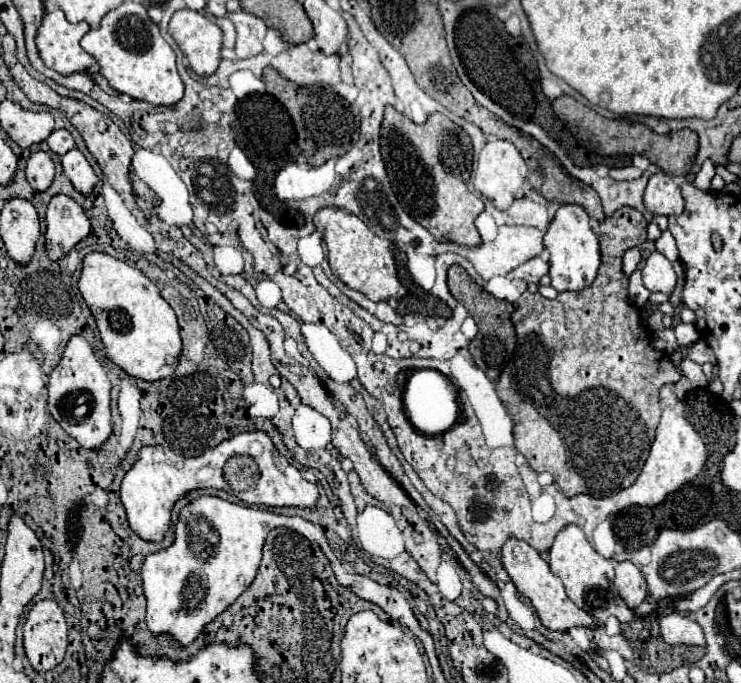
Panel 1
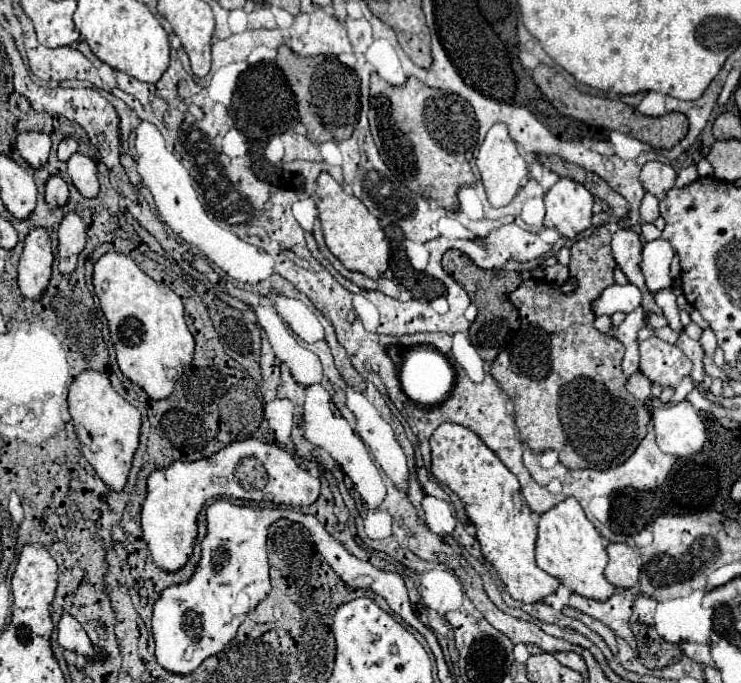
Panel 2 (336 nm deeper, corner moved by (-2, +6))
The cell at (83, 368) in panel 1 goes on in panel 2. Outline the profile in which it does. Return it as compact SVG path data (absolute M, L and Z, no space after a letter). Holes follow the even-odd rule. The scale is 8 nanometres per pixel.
M84 371L74 379L68 403L72 421L76 425L76 433L84 443L82 453L86 461L94 467L96 475L112 491L122 493L132 467L132 457L140 443L140 425L142 425L140 411L132 407L124 397L120 397L110 385L110 379L98 371Z

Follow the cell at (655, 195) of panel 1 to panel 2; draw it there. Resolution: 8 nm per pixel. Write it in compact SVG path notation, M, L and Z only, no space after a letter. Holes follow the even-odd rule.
M650 161L642 167L640 183L648 193L652 193L658 199L666 197L666 193L674 187L674 181L676 181L676 171L668 163Z

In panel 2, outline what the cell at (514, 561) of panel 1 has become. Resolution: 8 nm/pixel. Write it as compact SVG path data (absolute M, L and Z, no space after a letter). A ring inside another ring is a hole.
M442 423L430 437L430 449L432 475L462 499L466 515L476 527L482 555L496 569L506 591L524 603L536 603L548 593L554 593L560 581L536 565L536 523L532 521L532 511L526 505L516 475L510 473L474 431L458 423Z

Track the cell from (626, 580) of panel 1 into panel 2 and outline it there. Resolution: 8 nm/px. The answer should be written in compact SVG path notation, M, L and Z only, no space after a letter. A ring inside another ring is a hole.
M610 543L606 547L606 553L610 557L606 565L606 579L616 587L616 589L630 589L638 583L642 559L640 555L626 543Z

